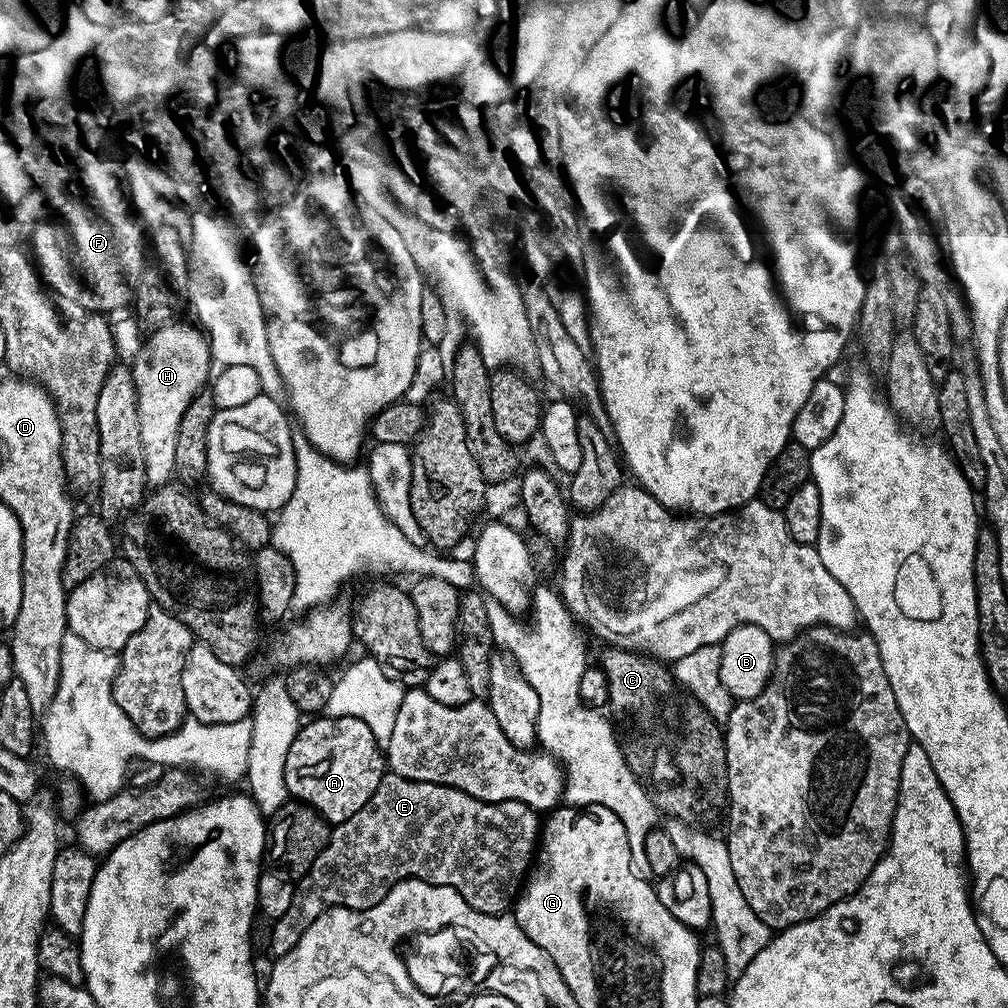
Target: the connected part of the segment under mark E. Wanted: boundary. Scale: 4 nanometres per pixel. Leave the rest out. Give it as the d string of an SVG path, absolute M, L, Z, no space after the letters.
M395 774L385 775L370 802L366 802L358 814L346 818L346 822L335 825L329 831L322 854L314 858L305 876L299 877L294 902L290 902L286 914L271 925L272 937L268 940L268 948L273 952L273 957L286 955L294 950L298 938L302 938L314 918L329 908L345 908L347 892L391 893L399 880L425 880L428 884L450 886L455 892L463 894L464 901L475 912L491 916L507 913L521 891L538 848L542 820L536 816L539 816L537 809L522 802L486 802L454 786L418 782Z

